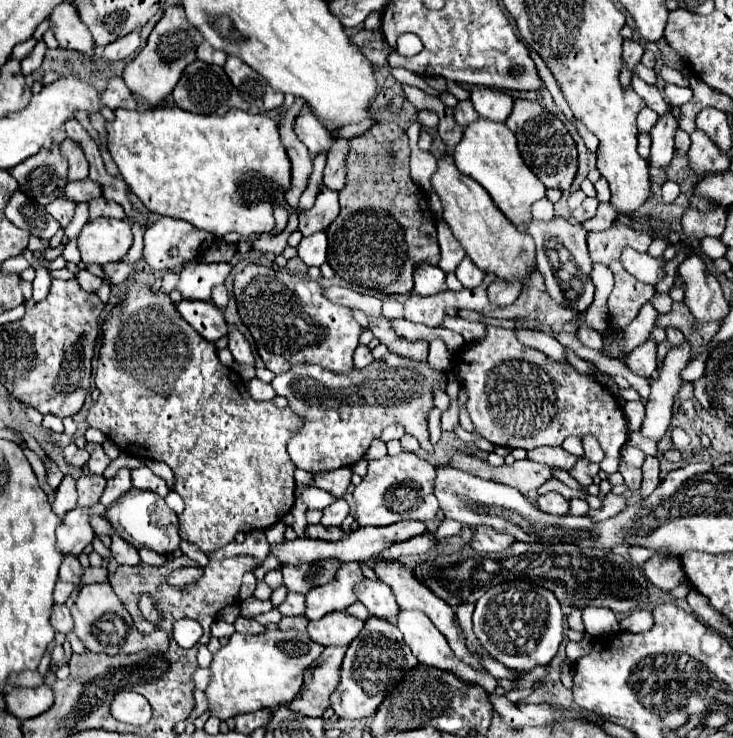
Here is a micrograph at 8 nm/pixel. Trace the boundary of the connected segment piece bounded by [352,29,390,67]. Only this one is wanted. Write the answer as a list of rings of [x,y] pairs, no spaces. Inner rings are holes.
[[[376,29],[376,31],[360,31],[352,39],[354,39],[354,43],[358,43],[364,49],[366,57],[370,59],[370,63],[374,67],[386,65],[386,57],[390,53],[390,45],[384,41],[380,29]],[[364,37],[366,37],[366,41],[364,41]]]

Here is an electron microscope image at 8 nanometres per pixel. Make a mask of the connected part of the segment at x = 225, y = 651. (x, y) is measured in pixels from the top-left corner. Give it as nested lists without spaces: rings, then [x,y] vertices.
[[[264,631],[260,635],[234,633],[226,645],[222,645],[210,665],[210,685],[206,687],[210,715],[226,721],[240,713],[256,711],[262,707],[274,709],[282,703],[290,703],[302,687],[302,671],[310,667],[322,653],[322,645],[310,641],[308,633],[300,631]]]

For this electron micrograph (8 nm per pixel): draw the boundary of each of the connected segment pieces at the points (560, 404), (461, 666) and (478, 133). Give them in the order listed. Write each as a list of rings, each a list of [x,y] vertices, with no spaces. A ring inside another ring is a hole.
[[[486,327],[484,337],[478,341],[466,345],[464,349],[456,351],[454,355],[454,371],[456,379],[466,393],[466,411],[478,429],[478,433],[488,439],[494,445],[510,447],[510,449],[536,449],[536,447],[558,447],[564,443],[566,437],[576,435],[594,435],[600,441],[600,447],[606,453],[604,461],[604,471],[606,473],[616,473],[618,471],[618,453],[624,441],[628,439],[626,433],[626,419],[620,409],[618,399],[612,397],[608,389],[602,389],[600,383],[580,375],[572,365],[568,363],[558,363],[546,357],[540,351],[534,351],[530,347],[524,347],[518,339],[516,333],[510,329],[502,327]],[[528,363],[530,371],[526,371],[522,365]]]
[[[400,611],[400,613],[398,613],[398,629],[400,629],[402,635],[404,635],[404,643],[412,649],[414,657],[416,657],[420,663],[430,665],[430,667],[436,667],[436,669],[452,671],[452,673],[456,673],[458,677],[462,677],[464,683],[482,685],[482,687],[484,687],[488,693],[492,693],[492,695],[502,695],[502,693],[504,693],[504,689],[498,689],[498,683],[496,683],[496,679],[494,679],[492,675],[480,673],[480,671],[476,671],[476,669],[472,669],[470,665],[466,665],[464,661],[460,661],[458,657],[454,657],[454,653],[452,653],[452,649],[450,649],[446,637],[434,627],[434,623],[426,617],[426,613],[422,613],[422,611]]]
[[[484,117],[470,123],[464,129],[462,141],[456,145],[452,157],[458,171],[478,181],[490,193],[498,209],[514,225],[522,225],[524,221],[530,221],[530,205],[544,197],[546,187],[542,185],[542,181],[538,181],[538,177],[534,177],[534,173],[522,161],[518,153],[518,141],[514,133],[506,127],[506,123],[494,123]]]

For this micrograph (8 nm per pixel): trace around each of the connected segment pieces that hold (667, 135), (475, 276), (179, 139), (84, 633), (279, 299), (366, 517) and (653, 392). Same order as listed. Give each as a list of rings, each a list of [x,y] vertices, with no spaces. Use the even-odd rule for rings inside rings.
[[[672,113],[658,119],[656,127],[652,129],[652,153],[650,153],[650,167],[652,169],[666,169],[674,157],[674,131],[678,123]]]
[[[466,257],[462,259],[462,263],[456,267],[456,277],[462,281],[464,287],[472,289],[472,287],[478,287],[482,281],[484,281],[484,273]]]
[[[154,107],[154,109],[136,109],[136,111],[126,111],[126,109],[116,109],[114,111],[116,119],[112,123],[106,123],[106,129],[108,129],[108,151],[114,159],[114,163],[118,165],[124,181],[130,185],[130,189],[134,191],[134,195],[138,199],[142,199],[142,203],[146,205],[146,209],[150,209],[152,213],[158,213],[158,215],[166,215],[166,217],[174,217],[174,219],[182,219],[182,221],[188,221],[192,223],[194,227],[198,229],[204,229],[208,233],[212,233],[214,237],[224,237],[226,233],[230,231],[236,231],[240,235],[260,235],[260,233],[272,233],[276,229],[276,223],[274,223],[274,205],[272,205],[272,199],[278,201],[282,205],[282,209],[288,211],[288,215],[302,215],[304,211],[298,209],[298,207],[292,207],[288,201],[286,201],[286,193],[290,187],[292,187],[292,163],[290,163],[290,157],[282,145],[282,139],[280,139],[280,133],[278,133],[278,123],[274,119],[270,119],[268,115],[262,115],[262,113],[250,113],[250,111],[242,111],[242,109],[230,109],[230,113],[218,117],[218,115],[196,115],[196,113],[190,113],[190,111],[184,111],[180,107]]]
[[[108,581],[82,587],[70,611],[72,611],[72,619],[74,619],[74,633],[80,637],[80,641],[84,643],[84,647],[88,651],[116,655],[116,653],[136,653],[142,649],[152,649],[152,651],[168,649],[170,637],[166,631],[156,629],[154,635],[138,633],[130,613],[124,609],[124,605],[116,597],[116,593],[112,591]],[[162,645],[166,645],[166,647],[162,647]]]
[[[246,265],[244,271],[234,275],[234,299],[238,305],[238,313],[242,323],[248,327],[256,341],[258,355],[262,357],[264,365],[272,373],[284,373],[298,363],[318,363],[334,373],[348,373],[352,371],[352,355],[358,347],[358,339],[362,327],[356,323],[352,311],[342,305],[334,305],[324,295],[324,285],[314,279],[306,279],[302,275],[294,275],[288,271],[276,271],[266,265]]]
[[[398,453],[386,455],[382,459],[374,459],[368,465],[368,473],[362,483],[354,489],[356,501],[356,523],[364,525],[392,525],[402,519],[420,519],[432,521],[438,511],[438,501],[432,491],[434,481],[434,465],[416,457],[414,453]]]
[[[684,339],[682,345],[672,347],[656,377],[650,377],[650,397],[646,403],[646,417],[640,433],[652,441],[660,441],[672,421],[674,399],[682,387],[682,371],[692,359],[694,347]]]

